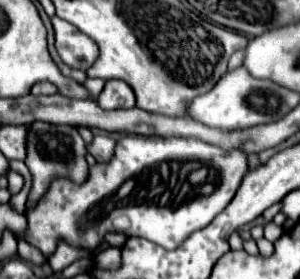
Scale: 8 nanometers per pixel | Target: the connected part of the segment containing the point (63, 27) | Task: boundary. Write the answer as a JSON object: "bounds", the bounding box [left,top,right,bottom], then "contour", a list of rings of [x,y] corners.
{"bounds":[50,17,98,71],"contour":[[[52,17],[50,21],[54,27],[54,45],[60,59],[72,69],[86,71],[98,57],[96,43],[60,17]]]}

